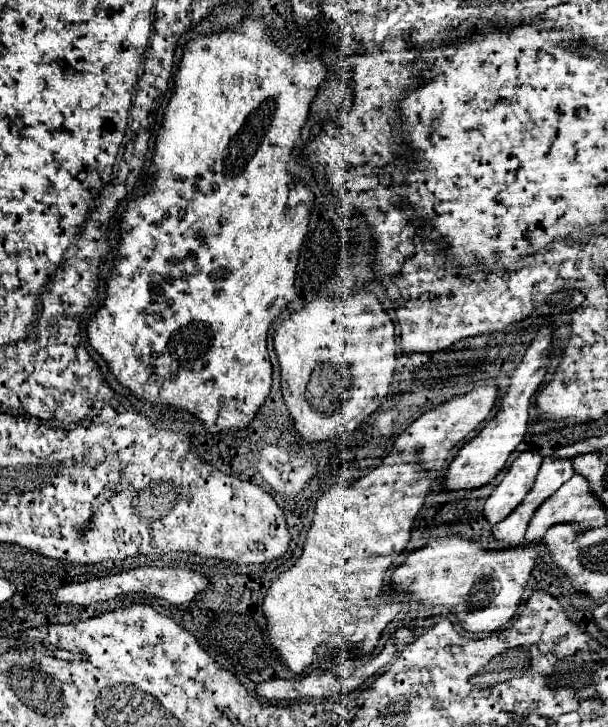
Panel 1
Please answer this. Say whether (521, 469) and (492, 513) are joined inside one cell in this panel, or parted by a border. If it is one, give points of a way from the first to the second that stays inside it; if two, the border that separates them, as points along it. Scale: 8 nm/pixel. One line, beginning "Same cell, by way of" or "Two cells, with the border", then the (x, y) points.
Same cell, by way of (508, 486)

